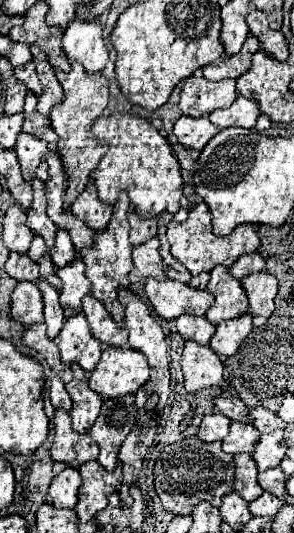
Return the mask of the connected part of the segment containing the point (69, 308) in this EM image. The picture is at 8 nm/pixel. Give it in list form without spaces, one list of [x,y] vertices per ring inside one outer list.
[[[75,260],[65,268],[57,268],[57,276],[63,282],[61,308],[65,318],[71,318],[81,312],[81,298],[91,292],[91,282],[85,276],[81,260]]]

